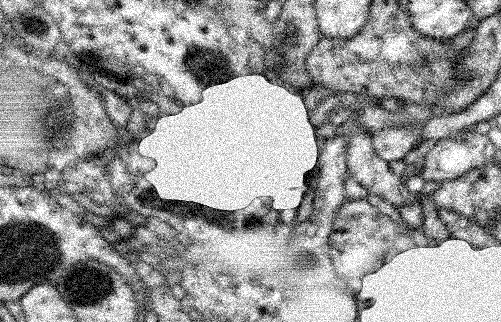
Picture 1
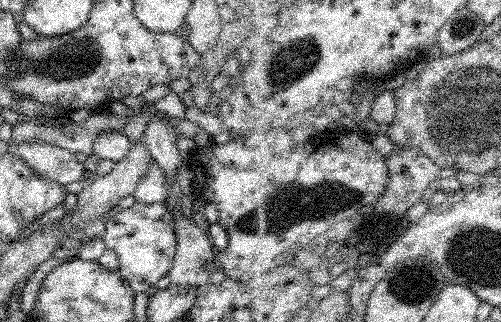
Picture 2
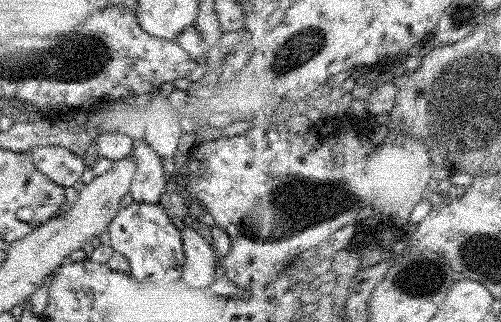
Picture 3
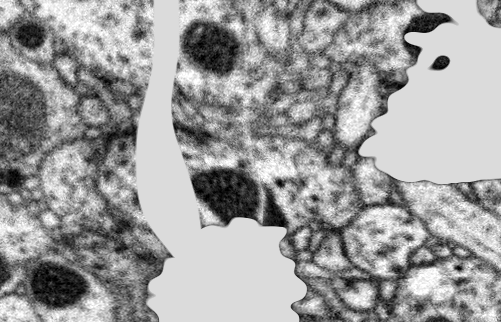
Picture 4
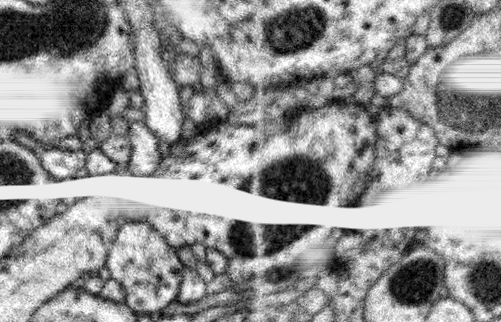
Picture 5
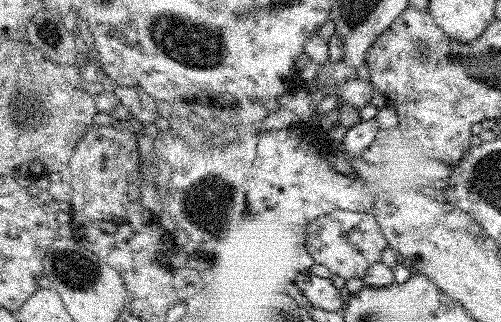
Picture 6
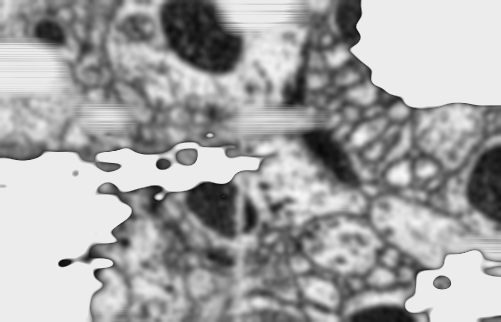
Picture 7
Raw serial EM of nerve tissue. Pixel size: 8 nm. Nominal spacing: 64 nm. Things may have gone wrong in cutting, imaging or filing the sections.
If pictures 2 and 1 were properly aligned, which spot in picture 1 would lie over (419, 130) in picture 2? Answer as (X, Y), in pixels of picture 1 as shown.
(81, 130)

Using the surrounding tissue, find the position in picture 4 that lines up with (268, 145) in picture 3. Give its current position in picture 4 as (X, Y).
(243, 149)

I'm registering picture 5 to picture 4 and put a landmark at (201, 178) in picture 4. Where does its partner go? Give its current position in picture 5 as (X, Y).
(323, 176)

